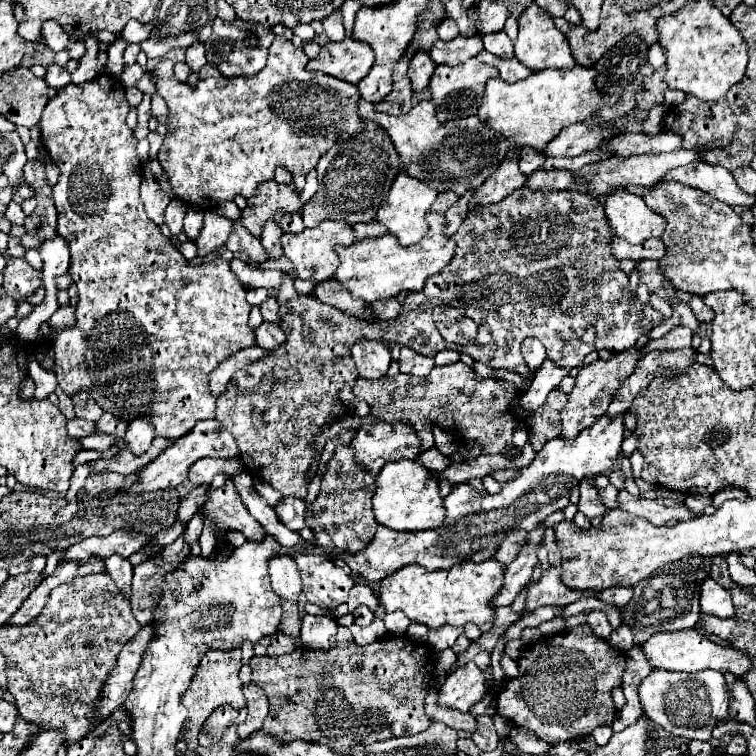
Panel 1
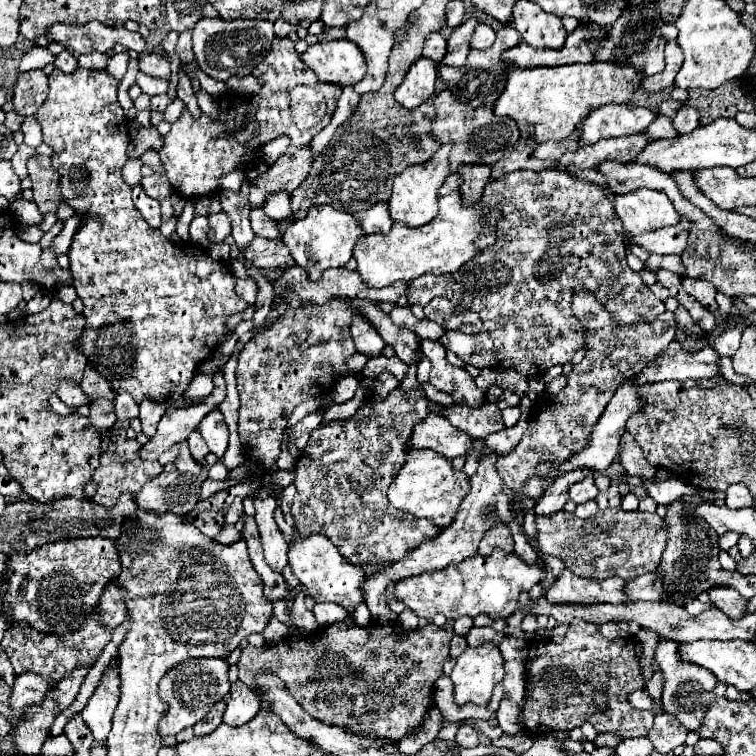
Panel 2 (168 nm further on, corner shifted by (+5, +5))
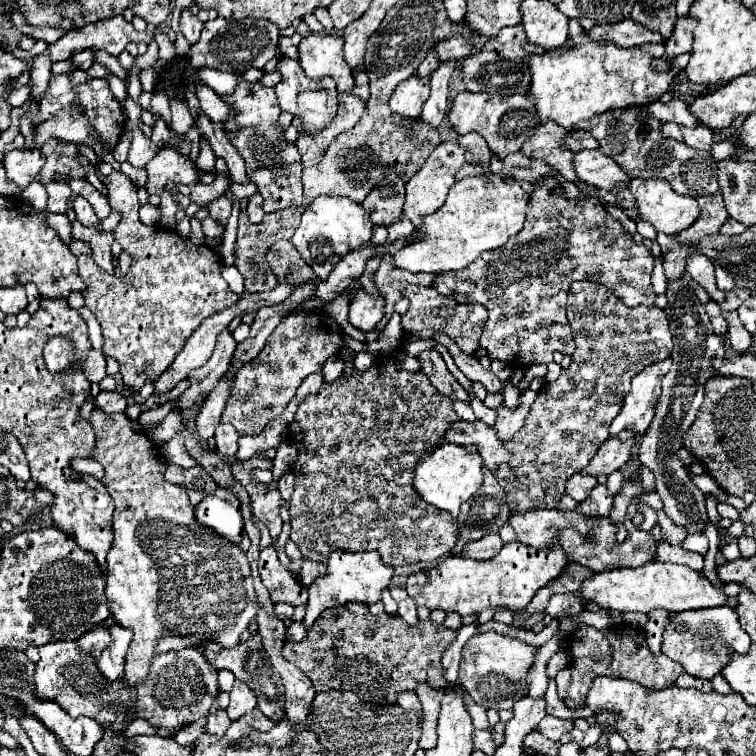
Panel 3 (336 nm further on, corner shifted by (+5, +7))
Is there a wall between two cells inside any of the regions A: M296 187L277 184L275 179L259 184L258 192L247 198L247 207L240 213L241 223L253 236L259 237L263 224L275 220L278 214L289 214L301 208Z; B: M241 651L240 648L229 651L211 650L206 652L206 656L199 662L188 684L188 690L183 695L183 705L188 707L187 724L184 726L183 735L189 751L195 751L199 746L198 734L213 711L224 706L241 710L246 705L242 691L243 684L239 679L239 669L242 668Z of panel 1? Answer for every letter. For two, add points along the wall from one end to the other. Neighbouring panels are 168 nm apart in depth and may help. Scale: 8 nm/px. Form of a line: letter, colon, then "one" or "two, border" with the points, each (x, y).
A: one
B: one

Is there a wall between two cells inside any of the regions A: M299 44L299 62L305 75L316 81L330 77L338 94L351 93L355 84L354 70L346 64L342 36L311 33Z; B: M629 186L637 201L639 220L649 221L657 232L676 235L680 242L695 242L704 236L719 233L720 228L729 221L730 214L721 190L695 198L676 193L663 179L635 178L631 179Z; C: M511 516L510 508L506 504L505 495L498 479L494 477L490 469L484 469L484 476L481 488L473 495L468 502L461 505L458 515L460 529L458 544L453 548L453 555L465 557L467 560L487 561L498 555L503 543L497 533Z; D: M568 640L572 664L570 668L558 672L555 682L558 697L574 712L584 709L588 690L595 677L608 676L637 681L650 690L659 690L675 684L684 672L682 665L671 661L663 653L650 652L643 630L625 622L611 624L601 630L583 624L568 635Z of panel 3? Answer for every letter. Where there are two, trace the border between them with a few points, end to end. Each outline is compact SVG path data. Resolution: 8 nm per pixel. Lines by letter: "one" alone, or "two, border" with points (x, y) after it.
A: one
B: two, border (697, 198), (697, 204), (700, 209), (697, 218), (688, 228), (676, 235)
C: two, border (496, 533), (490, 532), (472, 540), (457, 554)
D: two, border (570, 668), (570, 684), (565, 702)

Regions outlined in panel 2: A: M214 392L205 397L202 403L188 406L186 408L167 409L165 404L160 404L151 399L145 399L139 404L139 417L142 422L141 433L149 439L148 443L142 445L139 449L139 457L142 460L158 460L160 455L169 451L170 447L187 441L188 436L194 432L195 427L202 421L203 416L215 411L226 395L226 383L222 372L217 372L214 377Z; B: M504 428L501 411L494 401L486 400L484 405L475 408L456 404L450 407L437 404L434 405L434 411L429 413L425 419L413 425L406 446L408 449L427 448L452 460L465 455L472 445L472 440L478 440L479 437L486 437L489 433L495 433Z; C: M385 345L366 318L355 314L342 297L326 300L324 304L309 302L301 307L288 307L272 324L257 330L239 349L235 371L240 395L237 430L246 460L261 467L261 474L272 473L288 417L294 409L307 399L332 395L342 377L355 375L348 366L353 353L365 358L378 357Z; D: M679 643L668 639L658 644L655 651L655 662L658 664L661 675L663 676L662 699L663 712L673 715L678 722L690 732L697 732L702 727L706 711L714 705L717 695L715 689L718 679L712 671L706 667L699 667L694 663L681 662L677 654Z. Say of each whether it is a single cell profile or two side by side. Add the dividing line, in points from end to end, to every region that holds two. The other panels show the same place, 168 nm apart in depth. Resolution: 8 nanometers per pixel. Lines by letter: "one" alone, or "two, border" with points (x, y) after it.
A: two, border (167, 409), (158, 420), (156, 430), (149, 439)
B: two, border (434, 412), (443, 415), (473, 439)
C: two, border (355, 314), (349, 326), (355, 351)
D: one

